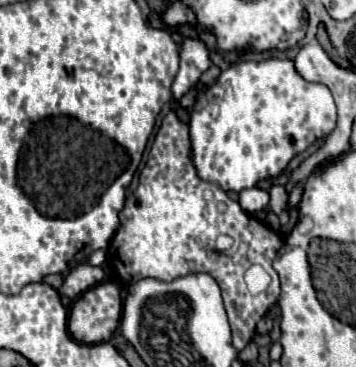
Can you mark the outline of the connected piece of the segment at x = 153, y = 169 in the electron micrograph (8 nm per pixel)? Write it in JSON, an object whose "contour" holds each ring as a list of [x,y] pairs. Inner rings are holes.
{"contour":[[[169,109],[155,135],[147,165],[139,175],[139,185],[127,197],[119,215],[119,227],[107,249],[107,259],[115,265],[121,281],[131,283],[143,277],[171,281],[189,273],[209,273],[221,287],[225,311],[231,321],[232,343],[241,351],[253,339],[255,323],[279,297],[279,279],[271,263],[281,245],[283,241],[273,229],[247,215],[221,187],[197,175],[189,147],[189,125]],[[219,203],[225,203],[225,211],[219,211]],[[219,235],[235,237],[235,247],[241,241],[247,243],[247,255],[235,263],[227,253],[217,253],[215,239]],[[251,263],[261,263],[273,277],[269,291],[261,295],[251,295],[243,281],[243,273]]]}

